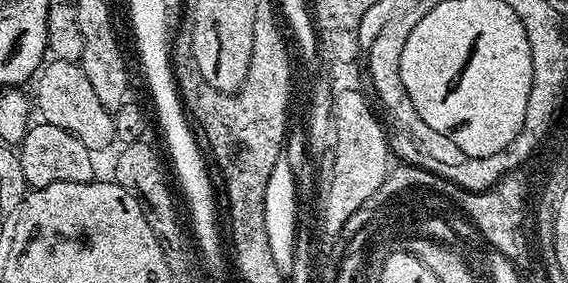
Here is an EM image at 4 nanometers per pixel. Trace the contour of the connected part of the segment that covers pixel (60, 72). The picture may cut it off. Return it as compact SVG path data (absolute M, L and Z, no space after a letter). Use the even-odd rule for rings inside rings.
M56 58L44 61L34 79L34 86L33 106L42 121L57 128L65 128L65 132L77 136L77 140L81 140L81 144L85 144L85 148L92 152L103 150L116 141L115 115L107 110L105 104L101 104L101 99L93 93L93 84L89 84L89 79L85 77L78 62Z

